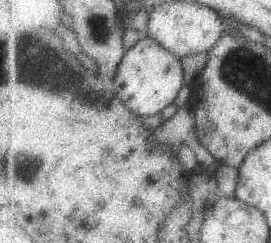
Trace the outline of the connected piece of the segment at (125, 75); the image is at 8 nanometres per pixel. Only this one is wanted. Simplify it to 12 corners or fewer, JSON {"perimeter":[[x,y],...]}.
{"perimeter":[[147,35],[113,88],[137,115],[186,92],[183,58]]}

